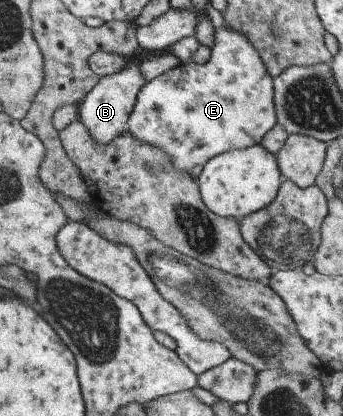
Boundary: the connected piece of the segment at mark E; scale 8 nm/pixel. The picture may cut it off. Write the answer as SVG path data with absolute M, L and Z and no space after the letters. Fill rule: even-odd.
M228 27L213 32L212 45L206 63L180 63L173 69L144 84L131 113L129 132L141 142L165 151L172 165L181 172L196 164L204 165L211 157L231 149L244 149L260 143L262 136L277 122L273 102L273 79L266 71L257 51L248 38Z

